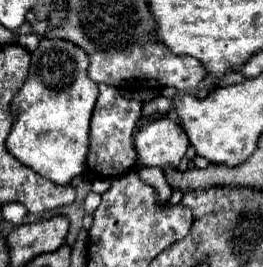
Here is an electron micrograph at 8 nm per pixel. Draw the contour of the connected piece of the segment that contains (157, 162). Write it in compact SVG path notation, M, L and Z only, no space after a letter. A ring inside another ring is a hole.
M168 118L154 120L136 134L138 166L158 166L162 170L168 166L178 168L188 146L188 136L180 124Z

